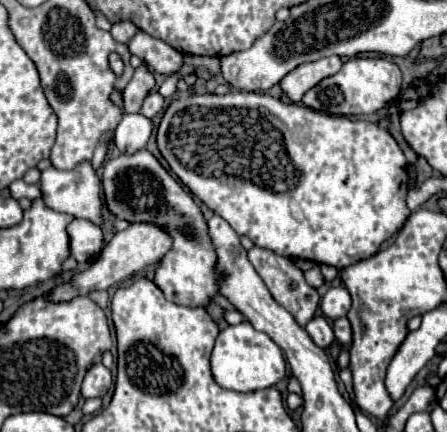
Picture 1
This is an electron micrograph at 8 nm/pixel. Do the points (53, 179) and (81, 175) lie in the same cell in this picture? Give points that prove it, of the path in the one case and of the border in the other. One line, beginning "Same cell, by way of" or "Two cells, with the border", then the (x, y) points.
Same cell, by way of (67, 179)

